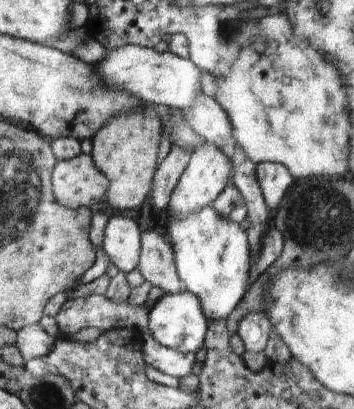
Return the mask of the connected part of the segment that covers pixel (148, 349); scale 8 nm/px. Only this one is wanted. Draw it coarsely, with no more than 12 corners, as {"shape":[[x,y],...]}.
{"shape":[[143,335],[147,366],[176,377],[188,376],[195,356]]}

